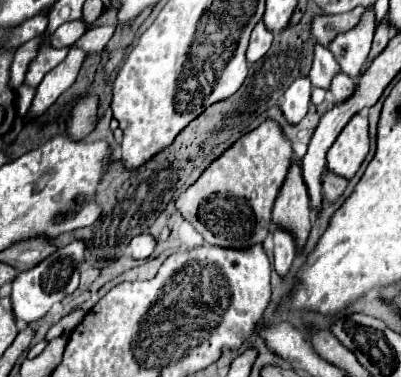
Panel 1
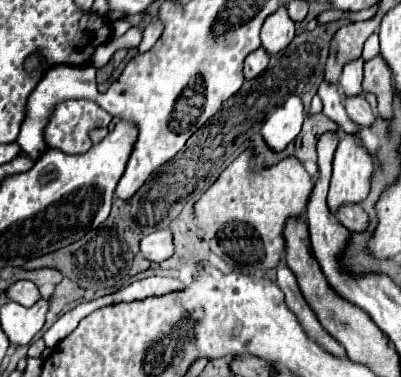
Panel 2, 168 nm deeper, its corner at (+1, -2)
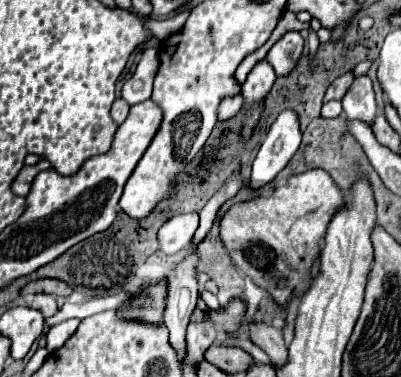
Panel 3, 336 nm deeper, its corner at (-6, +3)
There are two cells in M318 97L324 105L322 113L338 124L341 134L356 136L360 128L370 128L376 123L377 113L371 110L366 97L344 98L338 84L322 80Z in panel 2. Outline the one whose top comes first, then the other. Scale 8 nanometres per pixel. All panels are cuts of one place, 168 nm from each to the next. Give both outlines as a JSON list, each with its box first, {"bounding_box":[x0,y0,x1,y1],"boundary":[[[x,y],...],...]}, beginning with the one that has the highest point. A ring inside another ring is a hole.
[{"bounding_box":[318,80,360,135],"boundary":[[[322,80],[321,86],[318,88],[318,97],[324,105],[322,113],[338,124],[341,134],[359,135],[360,126],[347,114],[344,96],[340,93],[338,84],[330,84],[328,81]]]},{"bounding_box":[344,97,377,128],"boundary":[[[366,97],[344,98],[344,106],[349,117],[360,126],[370,128],[376,123],[377,113],[373,112]]]}]

